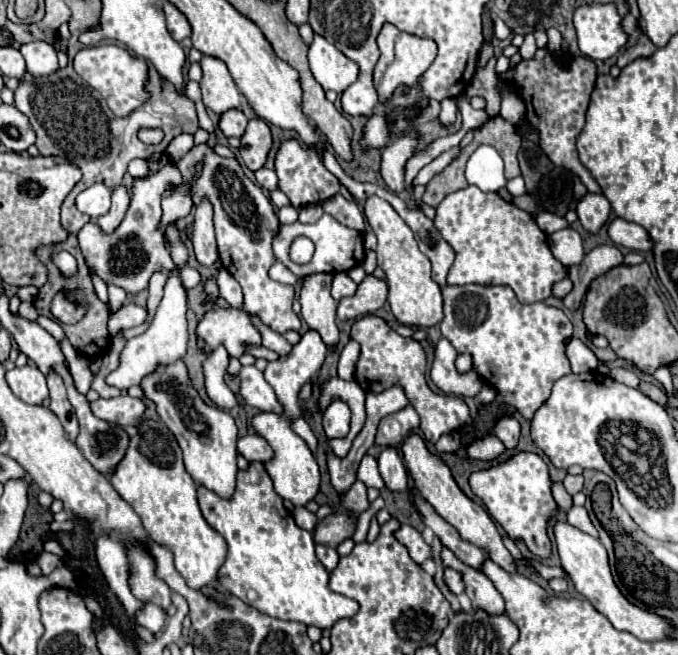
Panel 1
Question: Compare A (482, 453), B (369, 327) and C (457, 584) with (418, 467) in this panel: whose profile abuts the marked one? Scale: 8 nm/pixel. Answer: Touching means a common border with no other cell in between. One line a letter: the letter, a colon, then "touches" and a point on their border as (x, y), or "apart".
A: apart
B: touches (421, 436)
C: apart

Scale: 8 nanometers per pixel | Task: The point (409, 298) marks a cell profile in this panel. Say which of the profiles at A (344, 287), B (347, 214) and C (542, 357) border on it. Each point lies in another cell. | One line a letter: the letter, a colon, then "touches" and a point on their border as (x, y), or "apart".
A: apart
B: touches (365, 218)
C: touches (443, 306)

